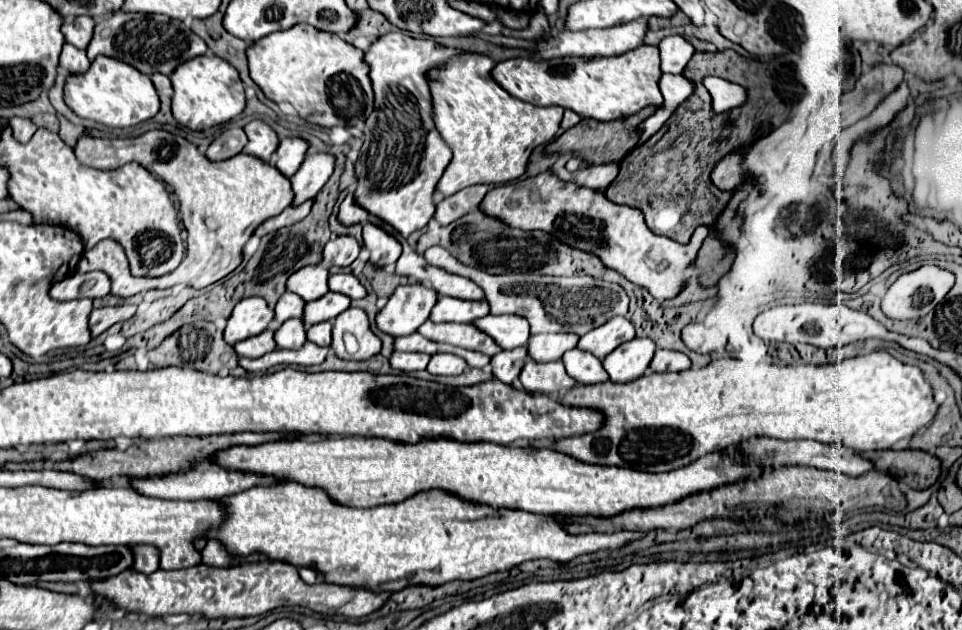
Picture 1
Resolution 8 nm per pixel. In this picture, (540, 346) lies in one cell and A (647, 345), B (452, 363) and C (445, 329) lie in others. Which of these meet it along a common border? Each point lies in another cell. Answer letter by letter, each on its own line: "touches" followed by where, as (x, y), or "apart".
A: apart
B: apart
C: apart

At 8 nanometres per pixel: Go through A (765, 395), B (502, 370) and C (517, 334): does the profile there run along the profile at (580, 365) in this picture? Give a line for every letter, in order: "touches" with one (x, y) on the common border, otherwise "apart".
A: touches (593, 384)
B: apart
C: apart

